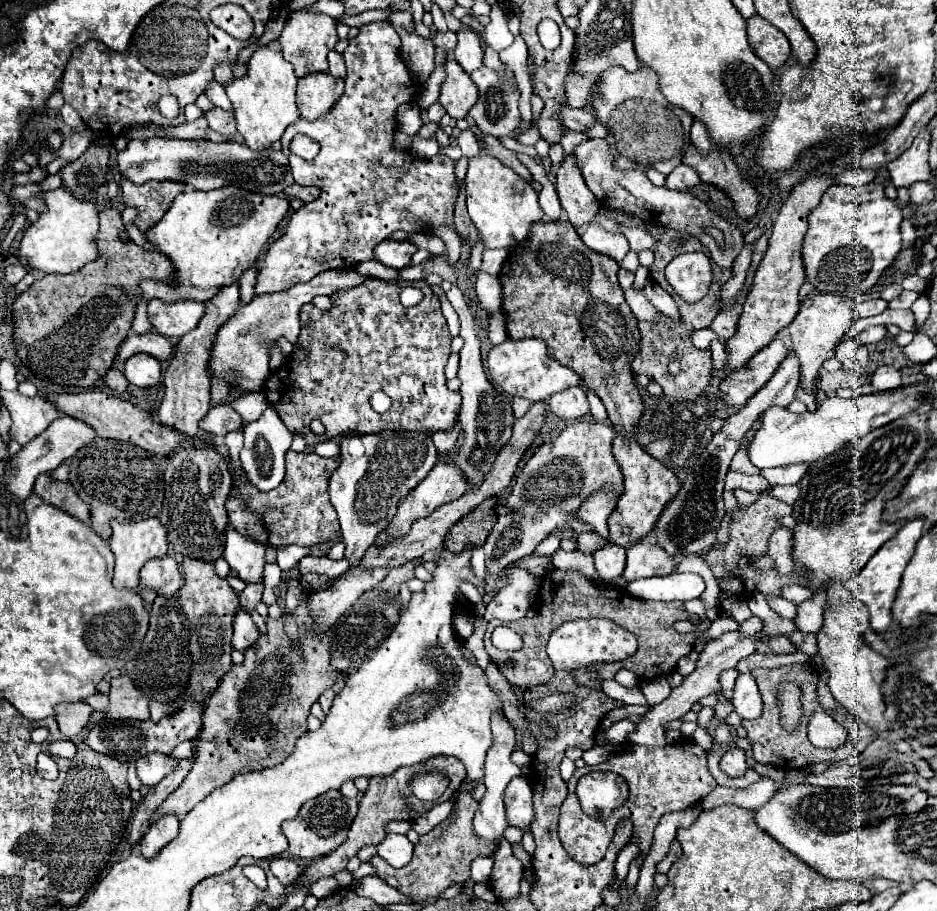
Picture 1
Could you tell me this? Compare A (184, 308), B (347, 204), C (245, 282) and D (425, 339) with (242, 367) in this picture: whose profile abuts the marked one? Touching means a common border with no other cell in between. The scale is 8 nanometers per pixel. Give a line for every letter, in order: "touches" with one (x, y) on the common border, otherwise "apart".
A: apart
B: touches (303, 281)
C: touches (249, 302)
D: touches (298, 319)

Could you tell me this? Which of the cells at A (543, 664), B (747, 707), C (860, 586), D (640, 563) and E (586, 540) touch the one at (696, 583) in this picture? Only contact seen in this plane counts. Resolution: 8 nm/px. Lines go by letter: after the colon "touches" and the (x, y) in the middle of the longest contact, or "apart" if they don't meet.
A: touches (651, 600)
B: apart
C: apart
D: touches (651, 576)
E: apart

